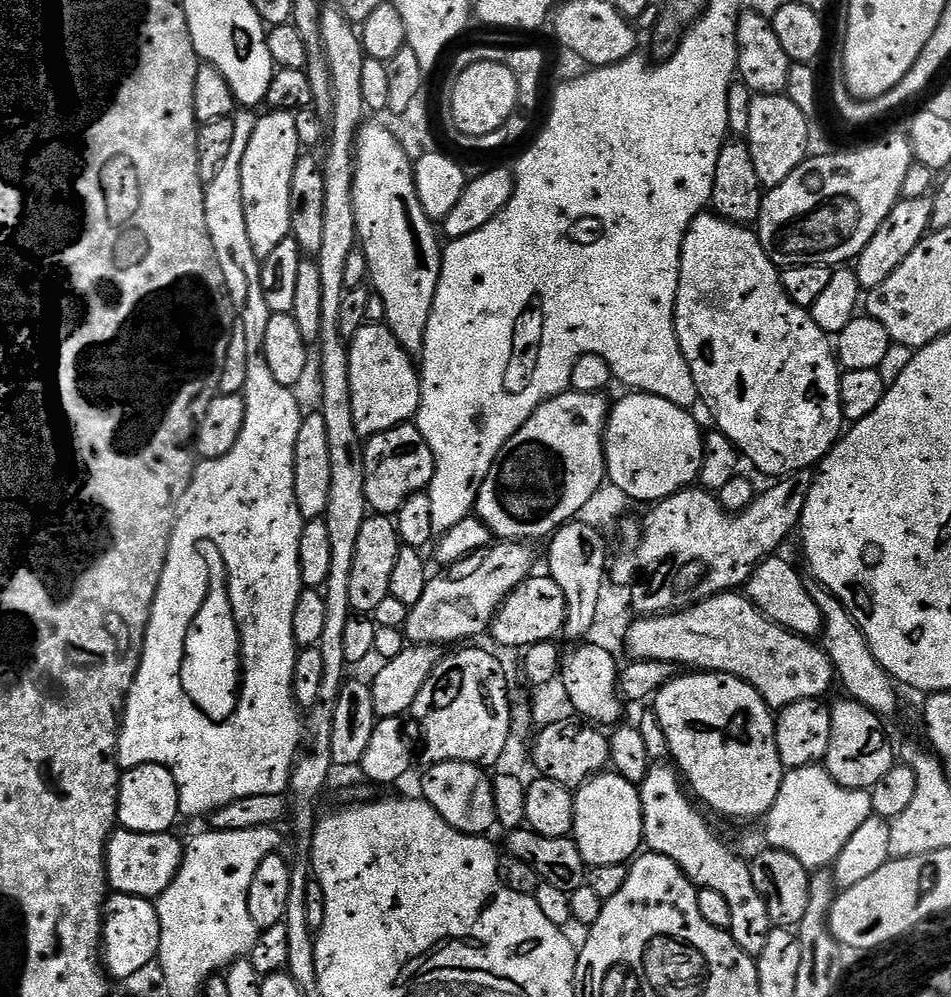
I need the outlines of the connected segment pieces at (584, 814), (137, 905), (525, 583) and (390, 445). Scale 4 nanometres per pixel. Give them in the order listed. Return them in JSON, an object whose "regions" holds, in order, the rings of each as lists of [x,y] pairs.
{"regions":[[[[605,770],[575,789],[572,836],[585,865],[592,868],[628,864],[644,844],[644,815],[640,805],[640,794],[637,785],[631,784],[624,776],[627,775]]],[[[109,895],[102,913],[102,964],[107,975],[113,981],[128,980],[159,955],[160,923],[155,903],[137,896]]],[[[533,574],[523,580],[504,600],[504,605],[496,611],[492,619],[490,636],[493,636],[504,648],[525,650],[534,644],[547,645],[561,635],[564,619],[567,618],[566,600],[547,574]]],[[[415,423],[400,424],[396,428],[386,430],[377,436],[367,437],[364,444],[364,489],[366,490],[366,502],[373,513],[389,518],[395,517],[411,496],[419,496],[432,483],[436,459],[430,450],[430,446],[422,438],[422,434]]]]}

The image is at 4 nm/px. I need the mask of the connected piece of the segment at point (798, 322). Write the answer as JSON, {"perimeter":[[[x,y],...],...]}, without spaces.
{"perimeter":[[[715,214],[698,215],[688,223],[688,229],[684,235],[684,241],[680,246],[680,273],[678,274],[678,290],[676,291],[676,305],[674,306],[673,324],[676,327],[676,341],[680,347],[680,353],[682,353],[686,358],[686,362],[690,366],[690,374],[694,378],[697,397],[702,401],[702,404],[704,400],[705,406],[712,411],[712,416],[716,419],[715,427],[719,429],[719,431],[724,432],[726,434],[726,438],[730,438],[732,440],[732,443],[735,444],[737,449],[742,453],[743,459],[745,456],[745,458],[748,459],[758,471],[765,472],[766,475],[772,476],[771,478],[780,478],[783,477],[785,473],[789,472],[803,472],[811,469],[813,466],[819,465],[825,454],[831,450],[833,444],[835,444],[842,435],[842,427],[840,428],[840,424],[842,425],[842,413],[840,410],[840,377],[842,375],[842,369],[838,363],[837,357],[834,355],[833,345],[832,348],[828,345],[829,337],[821,331],[819,327],[817,327],[811,318],[809,309],[800,308],[787,294],[785,294],[784,288],[780,285],[780,272],[776,265],[770,262],[768,255],[766,255],[762,250],[757,233],[753,231],[751,227],[734,224],[730,220],[725,220],[723,216]]]}

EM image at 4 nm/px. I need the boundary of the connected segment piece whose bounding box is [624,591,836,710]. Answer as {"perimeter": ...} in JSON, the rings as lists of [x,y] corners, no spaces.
{"perimeter":[[[735,591],[722,592],[682,612],[633,619],[624,640],[624,648],[632,655],[629,657],[633,661],[656,660],[669,666],[685,664],[688,670],[725,672],[728,676],[737,676],[758,690],[760,697],[773,710],[785,708],[799,700],[820,700],[831,690],[832,684],[834,688],[836,672],[823,647],[816,645],[815,648],[812,644],[815,643],[811,639],[798,636],[768,620],[748,599]]]}

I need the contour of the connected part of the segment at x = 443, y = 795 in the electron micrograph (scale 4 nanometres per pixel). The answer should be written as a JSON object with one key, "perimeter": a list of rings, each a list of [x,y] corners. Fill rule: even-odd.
{"perimeter":[[[442,762],[427,769],[420,788],[422,798],[454,830],[471,836],[482,836],[491,833],[496,824],[498,797],[493,777],[478,764],[470,762]]]}

